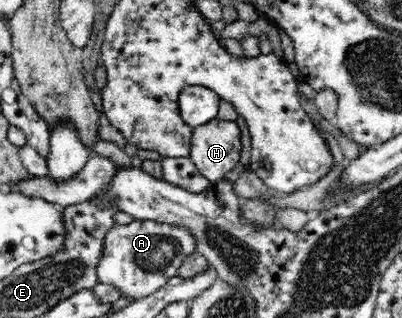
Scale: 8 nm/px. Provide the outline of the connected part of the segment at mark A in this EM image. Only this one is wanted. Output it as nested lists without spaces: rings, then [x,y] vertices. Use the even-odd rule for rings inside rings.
[[[134,220],[125,226],[116,225],[107,232],[103,256],[97,264],[99,283],[112,284],[122,291],[122,298],[139,302],[160,290],[178,270],[183,260],[195,252],[192,232],[182,226],[160,224],[153,220]]]

